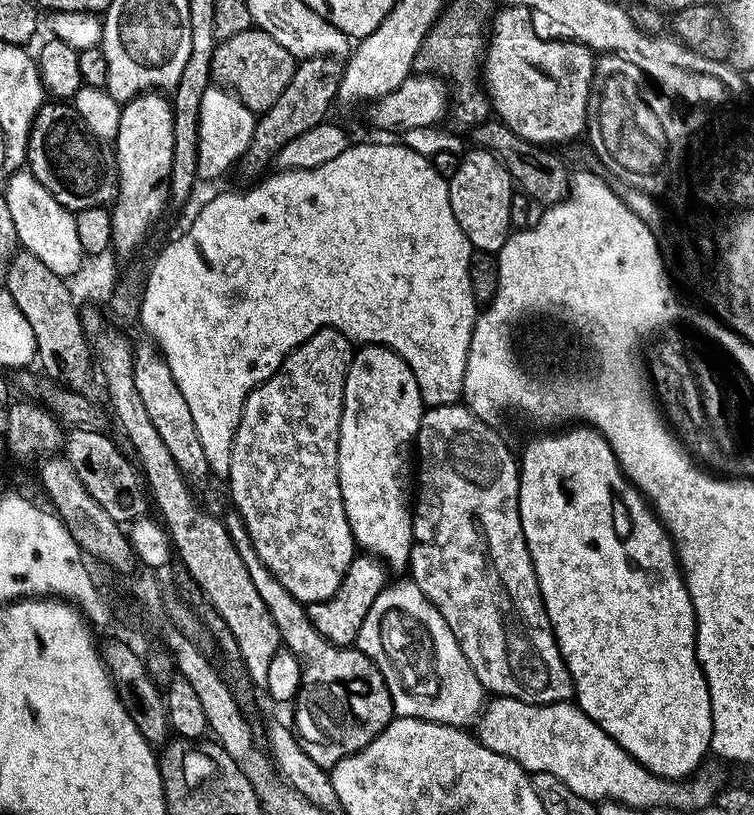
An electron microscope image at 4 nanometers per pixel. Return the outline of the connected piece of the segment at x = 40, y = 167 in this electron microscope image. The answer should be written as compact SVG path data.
M45 102L36 109L32 128L28 131L27 171L61 204L69 210L88 207L92 196L100 188L100 152L97 141L89 136L88 129L80 123L75 111L64 102Z

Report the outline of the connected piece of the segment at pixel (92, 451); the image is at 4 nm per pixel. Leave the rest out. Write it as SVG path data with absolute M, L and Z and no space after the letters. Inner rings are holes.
M69 428L64 438L62 459L68 463L70 470L74 470L78 482L82 482L86 488L86 494L90 494L90 498L94 498L94 502L98 502L106 514L110 514L117 522L128 522L145 515L149 511L150 500L143 487L136 488L137 473L136 476L132 473L127 458L116 449L110 437L108 434ZM131 496L132 504L124 504Z

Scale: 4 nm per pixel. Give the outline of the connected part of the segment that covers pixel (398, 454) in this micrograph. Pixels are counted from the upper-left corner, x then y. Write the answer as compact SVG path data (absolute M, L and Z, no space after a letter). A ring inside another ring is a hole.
M370 344L361 347L353 355L348 363L348 372L344 375L344 409L340 419L340 441L338 441L338 458L336 459L336 473L340 479L340 489L342 490L342 502L346 510L348 525L352 531L352 539L357 545L360 544L367 555L383 562L389 569L409 567L412 558L412 514L409 501L404 501L404 475L408 472L408 463L414 460L414 445L416 435L420 429L420 423L424 417L426 405L420 396L418 382L410 370L410 366L401 358L397 352L391 352L388 348L383 348L380 344Z

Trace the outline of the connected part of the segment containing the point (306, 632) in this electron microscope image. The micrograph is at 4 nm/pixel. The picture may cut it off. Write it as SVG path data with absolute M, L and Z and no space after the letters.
M232 514L226 531L238 550L238 558L246 562L246 570L250 570L250 578L262 602L266 602L266 610L270 610L274 618L281 645L290 649L300 663L300 689L294 701L295 735L305 745L316 744L315 755L324 762L335 762L360 751L394 718L394 701L385 673L379 672L380 668L359 647L339 648L318 634L315 626L308 621L305 605L299 604L256 557L248 531L239 515Z

